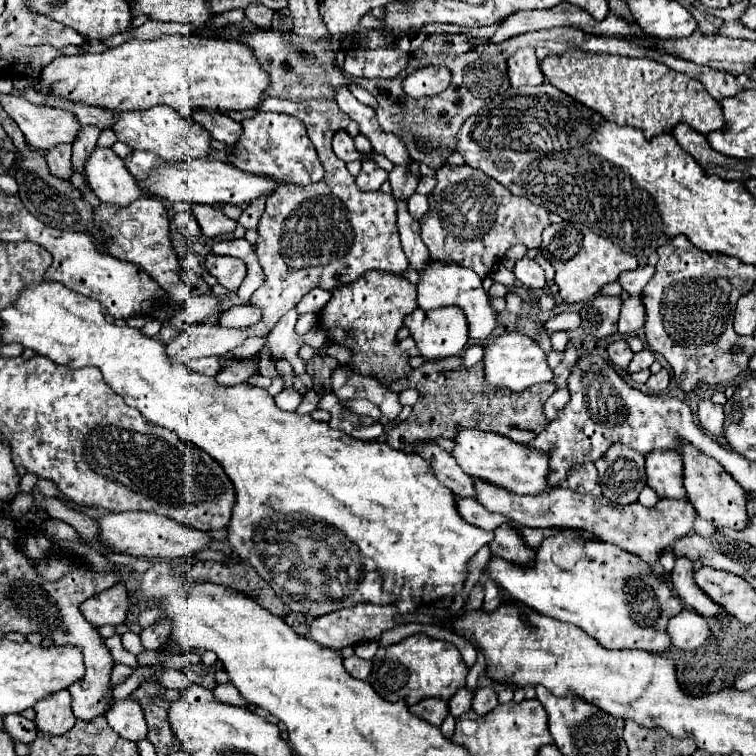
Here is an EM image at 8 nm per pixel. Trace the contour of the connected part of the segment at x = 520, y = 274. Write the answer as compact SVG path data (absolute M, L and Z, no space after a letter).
M521 258L515 262L515 268L513 268L513 274L517 278L517 282L521 282L525 288L543 288L545 286L545 272L543 268L531 260L531 258Z

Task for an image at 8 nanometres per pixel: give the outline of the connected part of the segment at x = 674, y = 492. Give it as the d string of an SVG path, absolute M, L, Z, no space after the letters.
M655 450L645 456L647 486L657 492L659 498L687 498L683 488L683 460L673 450Z

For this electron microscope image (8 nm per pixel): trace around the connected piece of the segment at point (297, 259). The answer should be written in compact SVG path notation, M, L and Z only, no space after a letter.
M265 98L261 100L261 104L257 106L257 110L261 112L281 112L281 114L289 114L299 118L305 128L307 134L317 150L317 156L325 168L325 176L321 182L313 184L313 186L289 186L289 184L281 184L281 188L277 188L269 198L267 198L267 208L261 216L259 228L257 228L257 244L255 244L255 252L259 256L259 264L263 268L265 274L265 282L251 294L249 303L253 306L261 308L265 314L265 320L261 320L261 326L251 326L249 330L237 330L237 328L221 328L221 326L209 326L209 324L197 324L193 328L189 328L187 332L179 334L177 338L173 338L169 344L165 344L165 352L171 358L173 364L187 364L189 360L201 358L201 356L225 356L225 352L237 348L243 344L243 340L249 334L267 334L273 330L273 326L279 322L279 318L291 310L309 290L313 288L323 288L323 290L335 290L343 284L353 282L355 278L359 278L361 274L365 274L367 270L387 270L387 272L403 272L409 268L409 262L403 254L401 242L399 242L399 232L397 232L397 206L393 202L391 194L385 194L381 190L377 192L361 192L357 190L355 178L349 174L349 170L345 168L345 162L339 160L333 154L333 148L329 146L333 134L341 128L347 128L349 124L349 116L345 112L341 112L341 108L335 102L317 102L317 100L309 100L309 102L289 102L289 100L277 100L277 98Z

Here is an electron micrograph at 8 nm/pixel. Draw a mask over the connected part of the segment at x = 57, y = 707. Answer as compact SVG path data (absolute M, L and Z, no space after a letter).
M61 690L51 698L37 702L33 710L35 710L35 726L39 732L61 736L75 724L75 716L71 710L71 694L67 690Z

